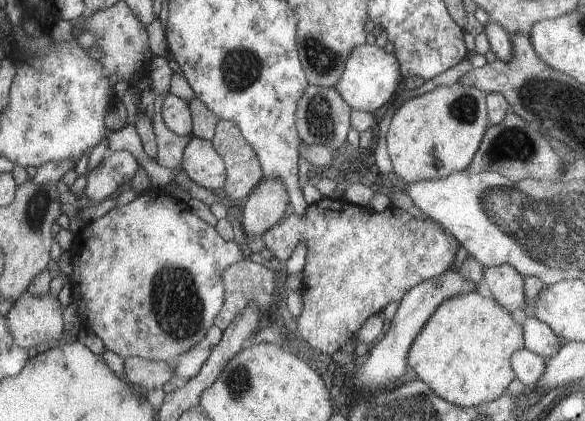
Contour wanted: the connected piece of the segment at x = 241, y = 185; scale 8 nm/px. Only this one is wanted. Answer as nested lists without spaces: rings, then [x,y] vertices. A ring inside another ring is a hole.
[[[218,120],[210,142],[224,160],[227,169],[227,181],[220,193],[239,207],[251,193],[252,187],[264,177],[260,159],[233,121]]]

